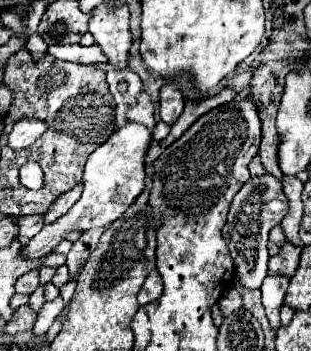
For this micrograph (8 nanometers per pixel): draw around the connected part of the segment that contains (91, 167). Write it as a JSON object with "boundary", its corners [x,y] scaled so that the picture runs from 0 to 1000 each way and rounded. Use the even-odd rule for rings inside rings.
{"boundary":[[[405,345],[399,362],[373,368],[360,390],[328,407],[289,447],[270,481],[270,550],[244,573],[244,584],[193,618],[180,635],[148,641],[116,675],[90,687],[84,704],[71,704],[71,732],[84,738],[129,738],[148,721],[161,721],[232,652],[277,658],[296,647],[347,647],[360,630],[373,630],[463,544],[469,493],[463,493],[463,459],[476,419],[489,407],[489,379],[457,350]]]}

